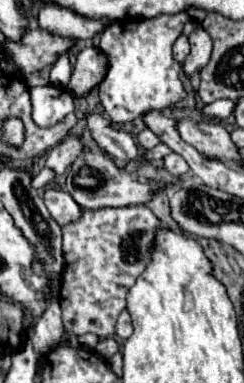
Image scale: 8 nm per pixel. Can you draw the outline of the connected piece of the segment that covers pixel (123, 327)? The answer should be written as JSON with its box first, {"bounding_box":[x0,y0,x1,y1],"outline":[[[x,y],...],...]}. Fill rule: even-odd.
{"bounding_box":[115,310,133,340],"outline":[[[123,310],[123,312],[121,312],[121,316],[119,316],[119,320],[117,320],[115,334],[117,334],[121,340],[125,340],[125,338],[129,338],[129,336],[131,336],[131,332],[133,332],[133,328],[131,328],[131,318],[129,318],[127,310]]]}

